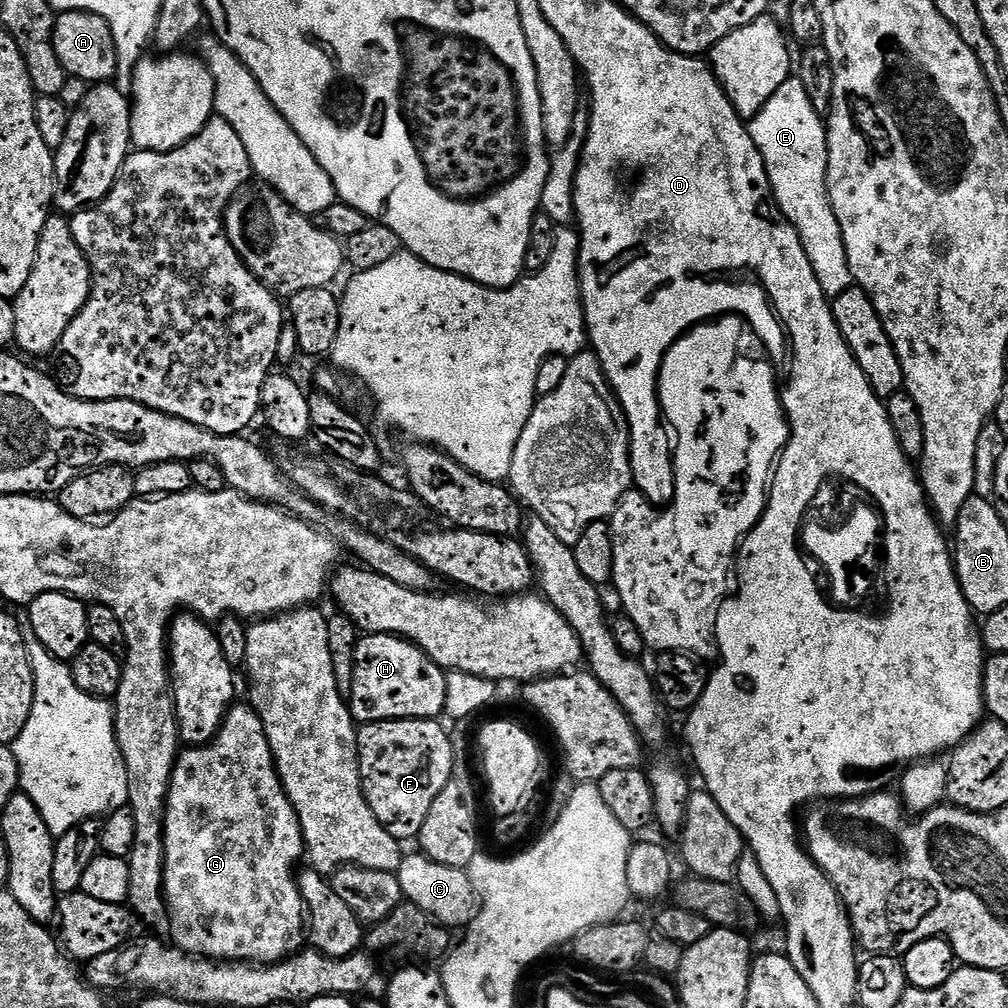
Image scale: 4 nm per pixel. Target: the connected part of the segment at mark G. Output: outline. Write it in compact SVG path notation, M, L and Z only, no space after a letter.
M233 703L222 726L209 744L188 746L176 758L176 765L168 787L168 801L164 807L164 903L166 905L166 925L172 931L171 943L189 956L207 956L225 962L255 962L257 964L279 964L290 956L295 956L306 944L306 913L304 899L300 893L298 867L296 863L305 859L302 826L298 814L285 794L276 769L276 763L262 726L262 718L247 703Z

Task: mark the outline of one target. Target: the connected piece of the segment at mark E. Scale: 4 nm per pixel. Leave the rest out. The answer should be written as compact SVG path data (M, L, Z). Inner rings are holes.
M790 78L782 82L778 90L774 90L770 102L766 102L766 106L762 106L760 113L747 121L747 125L754 146L758 146L762 154L762 162L770 178L776 205L796 227L796 233L806 250L806 258L810 258L810 266L814 266L814 278L818 278L818 286L822 286L825 296L835 298L847 288L853 287L854 281L850 262L846 258L842 230L838 226L838 218L834 218L834 210L828 197L828 129L825 117L818 110L814 110L814 102L810 102L806 86L802 86L800 79Z

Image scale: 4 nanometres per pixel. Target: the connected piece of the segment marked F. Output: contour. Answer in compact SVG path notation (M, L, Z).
M439 719L435 720L377 720L374 724L363 725L356 733L356 749L360 755L360 785L364 787L364 797L374 810L374 818L382 822L382 826L395 840L415 841L422 830L422 822L426 822L426 814L430 814L430 806L434 806L434 798L442 794L442 790L453 779L452 772L452 740L444 733Z

